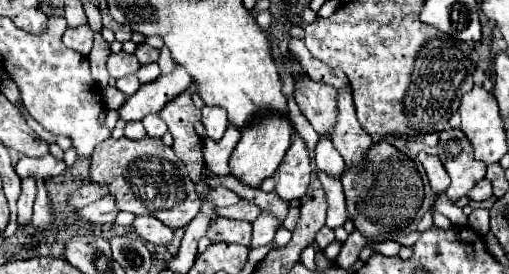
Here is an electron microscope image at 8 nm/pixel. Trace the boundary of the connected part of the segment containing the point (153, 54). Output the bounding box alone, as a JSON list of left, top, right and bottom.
[135,44,159,64]

